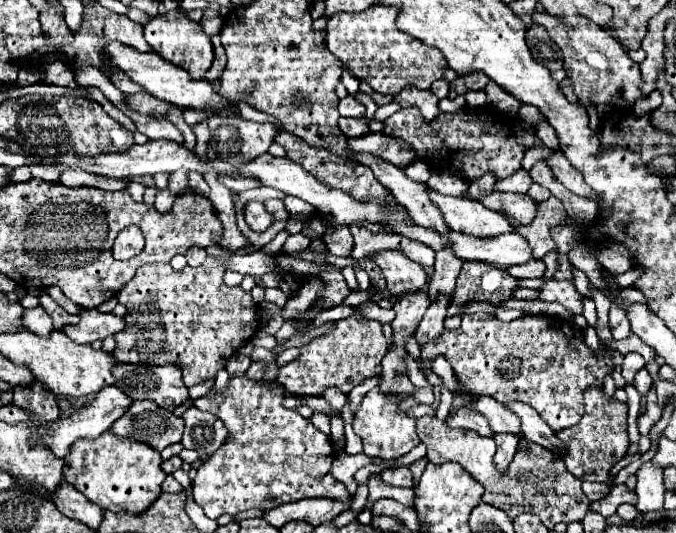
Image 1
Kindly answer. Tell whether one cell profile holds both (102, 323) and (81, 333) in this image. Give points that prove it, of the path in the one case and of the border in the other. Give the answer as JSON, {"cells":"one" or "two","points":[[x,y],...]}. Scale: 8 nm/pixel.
{"cells":"one","points":[[91,327]]}

